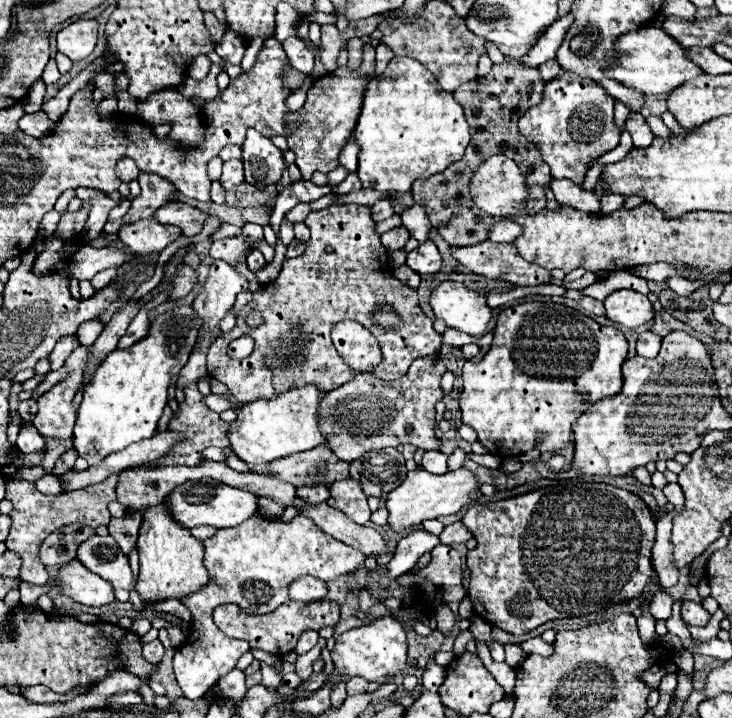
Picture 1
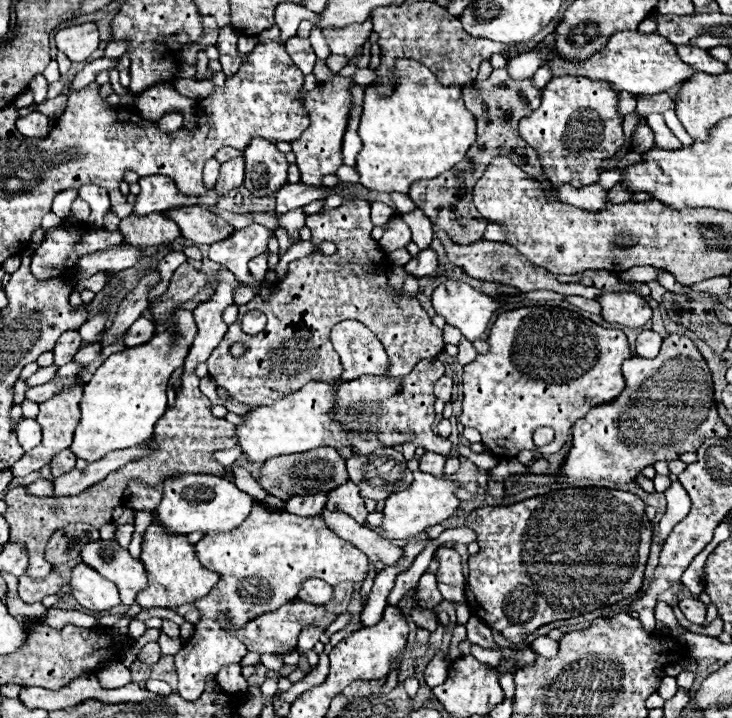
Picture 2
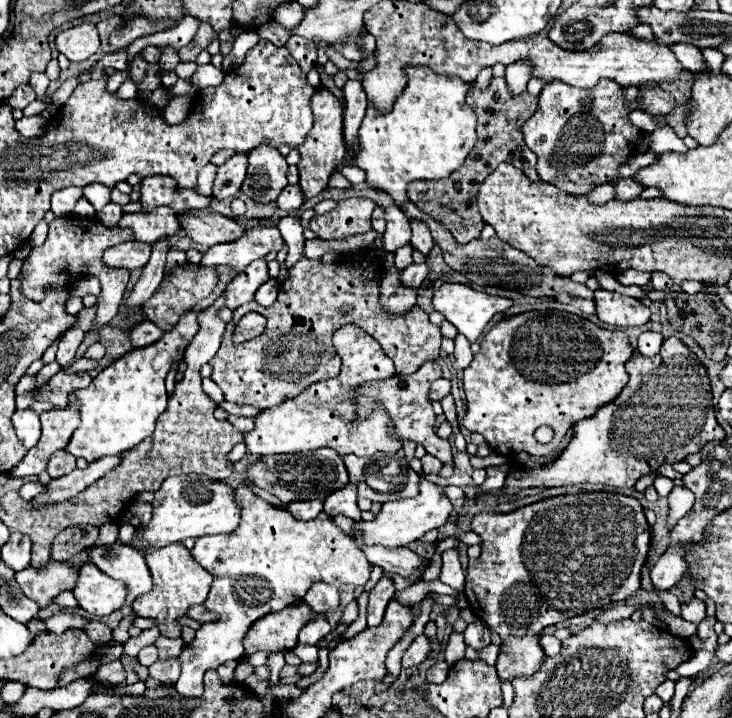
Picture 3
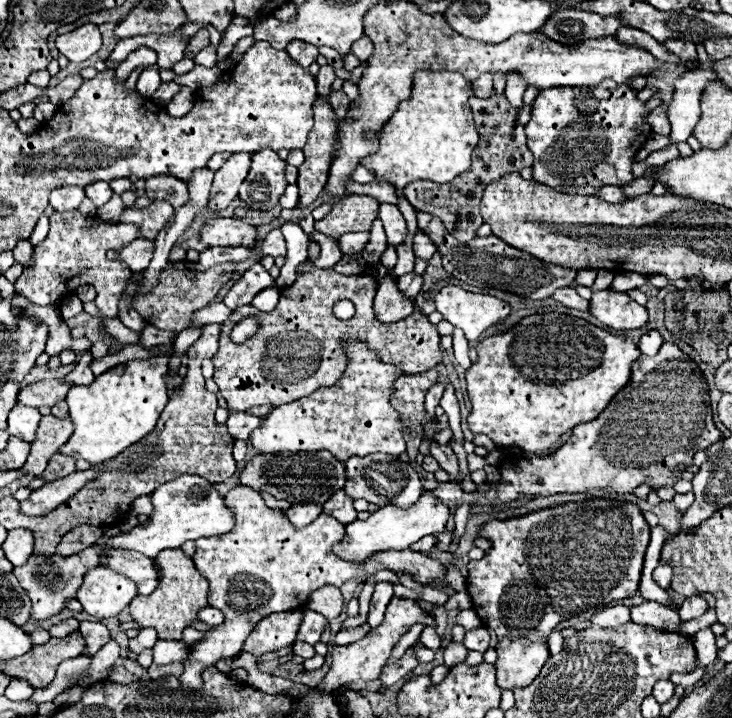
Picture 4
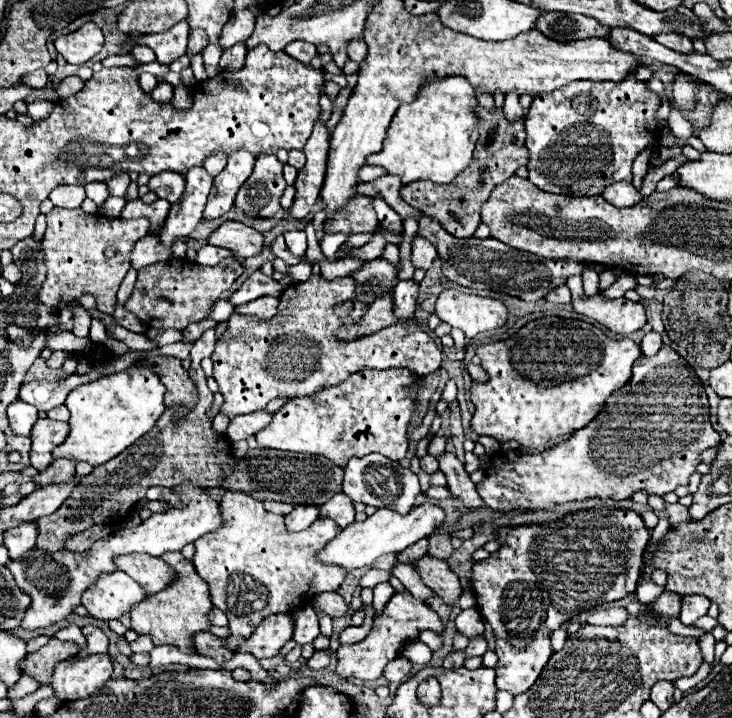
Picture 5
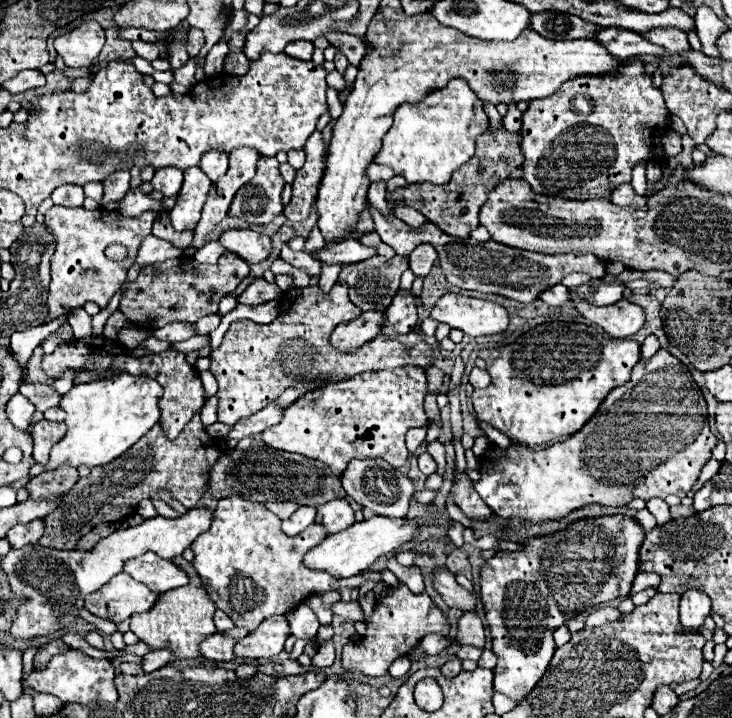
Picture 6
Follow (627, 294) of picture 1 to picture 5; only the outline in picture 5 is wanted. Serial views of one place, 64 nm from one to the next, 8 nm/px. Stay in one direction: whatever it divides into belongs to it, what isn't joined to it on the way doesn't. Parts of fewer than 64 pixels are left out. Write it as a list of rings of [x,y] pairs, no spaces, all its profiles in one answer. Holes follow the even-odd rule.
[[[572,276],[566,286],[574,292],[574,310],[580,314],[586,314],[594,318],[596,322],[604,324],[608,330],[616,334],[630,334],[640,330],[646,324],[646,312],[644,306],[638,302],[632,302],[628,298],[616,298],[608,300],[600,294],[582,298],[580,276]]]

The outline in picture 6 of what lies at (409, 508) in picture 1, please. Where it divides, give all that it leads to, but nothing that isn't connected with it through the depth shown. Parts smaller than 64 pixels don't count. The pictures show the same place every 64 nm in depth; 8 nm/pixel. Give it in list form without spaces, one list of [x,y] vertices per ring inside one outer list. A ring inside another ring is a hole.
[[[428,512],[422,518],[388,518],[388,516],[372,516],[362,522],[354,522],[350,528],[330,534],[320,546],[314,546],[306,556],[306,566],[316,566],[318,570],[328,570],[330,574],[336,574],[338,578],[350,578],[366,570],[376,558],[382,554],[394,552],[402,544],[414,540],[420,534],[420,528],[432,520],[434,514]]]

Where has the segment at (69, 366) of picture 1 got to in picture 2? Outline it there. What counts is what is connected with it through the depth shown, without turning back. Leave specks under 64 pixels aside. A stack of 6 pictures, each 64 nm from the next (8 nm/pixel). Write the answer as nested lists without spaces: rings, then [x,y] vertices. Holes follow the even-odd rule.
[[[88,344],[88,346],[82,346],[82,348],[74,354],[74,362],[78,362],[80,366],[86,366],[86,364],[90,364],[98,354],[100,354],[100,344]],[[70,386],[68,390],[56,394],[50,400],[46,400],[46,402],[40,404],[40,412],[36,416],[36,422],[42,428],[42,444],[36,446],[34,450],[26,452],[18,462],[13,464],[10,470],[14,477],[28,476],[28,472],[40,470],[58,452],[64,450],[64,448],[70,448],[72,436],[74,436],[74,428],[78,426],[78,420],[80,420],[80,406],[78,406],[80,398],[82,398],[82,386]]]

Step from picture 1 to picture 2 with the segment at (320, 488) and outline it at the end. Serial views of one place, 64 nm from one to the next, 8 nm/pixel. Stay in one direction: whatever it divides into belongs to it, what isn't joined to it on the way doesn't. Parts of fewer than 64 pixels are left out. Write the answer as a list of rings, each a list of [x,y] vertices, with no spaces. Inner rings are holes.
[[[316,492],[308,496],[294,496],[286,502],[286,512],[294,516],[316,516],[326,504],[326,492]]]

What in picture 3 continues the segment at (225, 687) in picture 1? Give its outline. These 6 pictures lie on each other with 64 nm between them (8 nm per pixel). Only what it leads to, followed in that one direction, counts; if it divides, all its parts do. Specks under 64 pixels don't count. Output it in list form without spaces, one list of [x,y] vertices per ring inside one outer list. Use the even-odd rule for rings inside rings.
[[[226,662],[218,668],[218,676],[224,684],[242,684],[240,680],[234,680],[234,670],[236,670],[236,662]]]

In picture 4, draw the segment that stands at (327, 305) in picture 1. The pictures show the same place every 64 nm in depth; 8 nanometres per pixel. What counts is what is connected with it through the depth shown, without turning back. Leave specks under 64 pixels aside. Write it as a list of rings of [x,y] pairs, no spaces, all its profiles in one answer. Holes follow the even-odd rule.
[[[348,196],[332,206],[332,212],[322,220],[314,222],[314,230],[340,238],[346,232],[368,232],[376,218],[380,202],[372,196]],[[306,260],[304,266],[306,272],[298,274],[294,284],[280,290],[280,302],[272,312],[262,312],[252,304],[244,304],[222,324],[220,348],[212,362],[216,366],[214,382],[230,404],[230,412],[246,412],[250,406],[280,406],[310,394],[316,386],[330,386],[340,380],[346,368],[346,358],[342,358],[340,348],[342,338],[364,338],[376,348],[382,362],[394,364],[404,374],[418,374],[440,364],[440,334],[424,314],[414,312],[390,324],[376,320],[374,296],[378,284],[372,276],[344,276],[332,268],[316,268],[310,260]],[[340,300],[350,300],[356,306],[356,314],[350,320],[338,320],[334,316],[332,306]],[[246,316],[256,316],[260,330],[244,344],[234,344],[230,332]]]

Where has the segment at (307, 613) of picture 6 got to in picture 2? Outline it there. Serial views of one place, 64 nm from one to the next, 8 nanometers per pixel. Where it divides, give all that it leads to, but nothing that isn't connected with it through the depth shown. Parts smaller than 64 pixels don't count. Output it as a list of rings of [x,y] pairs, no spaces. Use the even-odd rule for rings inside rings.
[[[308,626],[308,628],[304,628],[304,630],[300,632],[300,638],[298,638],[298,646],[296,646],[296,650],[310,650],[310,648],[313,648],[319,641],[324,630],[326,630],[326,628],[318,628],[318,626]]]

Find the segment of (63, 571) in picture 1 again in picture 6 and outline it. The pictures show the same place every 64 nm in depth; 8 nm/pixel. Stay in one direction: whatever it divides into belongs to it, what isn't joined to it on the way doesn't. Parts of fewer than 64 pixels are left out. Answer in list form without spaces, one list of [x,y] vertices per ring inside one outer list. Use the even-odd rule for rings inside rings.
[[[120,572],[110,578],[110,582],[106,582],[100,590],[88,594],[84,606],[94,616],[120,624],[134,612],[148,612],[156,598],[158,594],[152,594],[148,586]]]

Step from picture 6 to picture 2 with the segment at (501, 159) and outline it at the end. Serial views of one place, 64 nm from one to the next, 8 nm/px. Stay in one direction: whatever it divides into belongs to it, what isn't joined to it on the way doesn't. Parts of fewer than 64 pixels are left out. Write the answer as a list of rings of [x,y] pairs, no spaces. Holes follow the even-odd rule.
[[[508,68],[492,70],[490,78],[484,82],[474,82],[462,86],[462,102],[466,110],[476,118],[476,142],[466,152],[466,158],[458,162],[452,170],[440,174],[432,180],[420,180],[410,186],[410,198],[414,204],[432,220],[434,226],[442,228],[448,238],[456,244],[474,244],[482,240],[488,220],[480,216],[480,212],[472,204],[472,186],[476,178],[484,172],[484,166],[492,162],[496,156],[508,156],[514,164],[518,164],[530,178],[544,178],[544,170],[540,166],[538,154],[532,146],[528,146],[518,134],[520,118],[528,116],[532,110],[540,106],[540,90],[534,86],[532,78],[514,80],[508,74]]]

